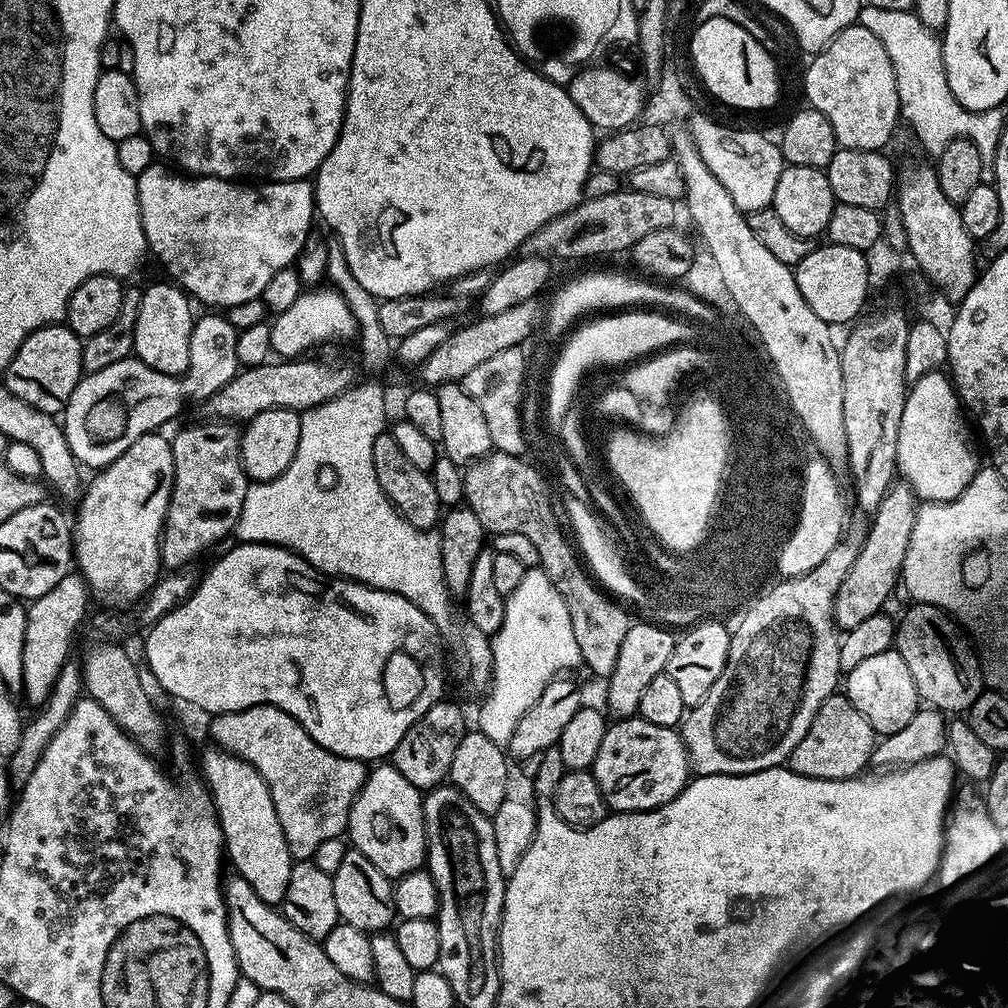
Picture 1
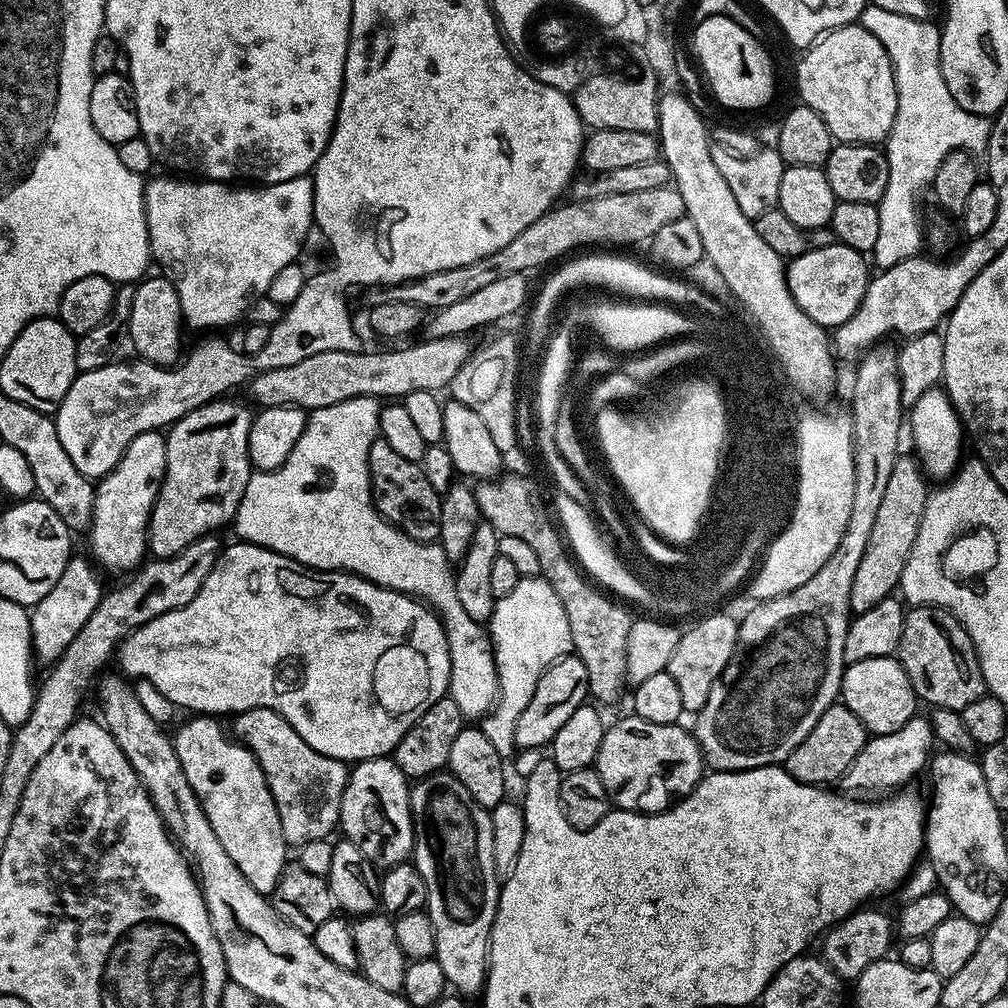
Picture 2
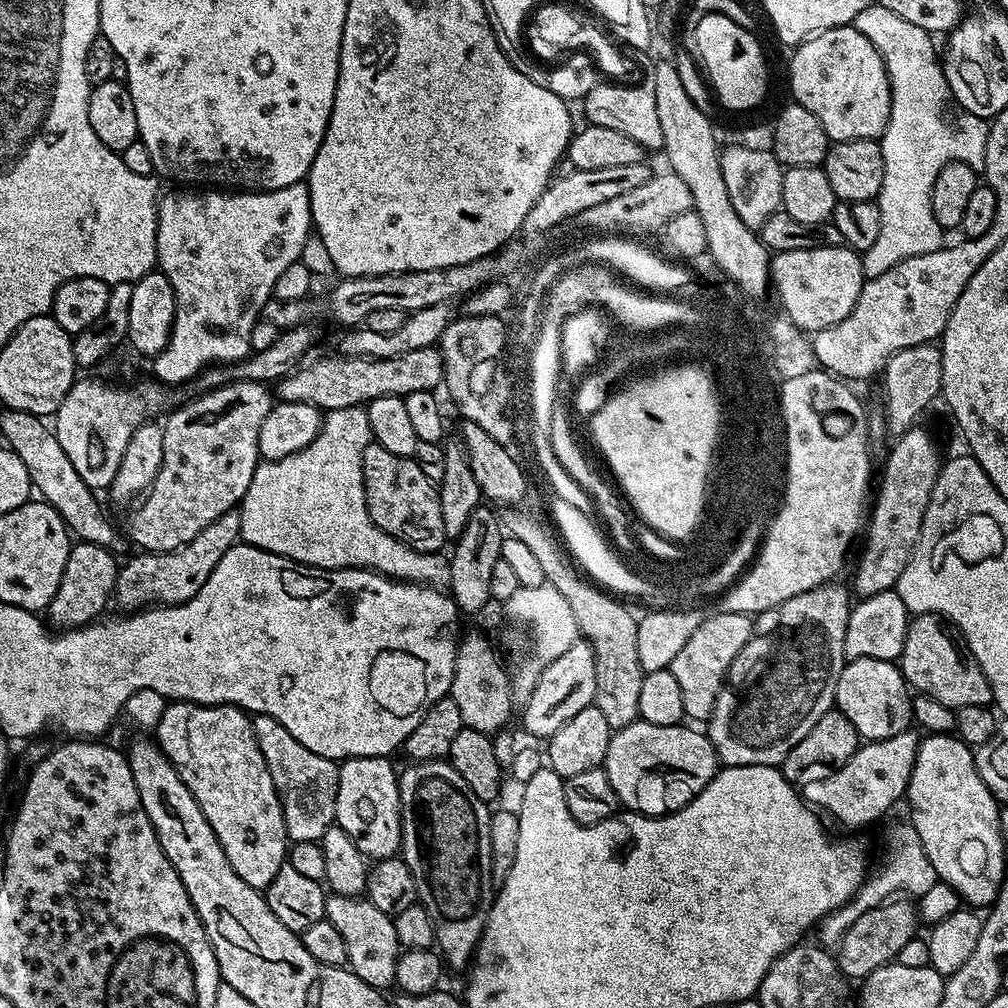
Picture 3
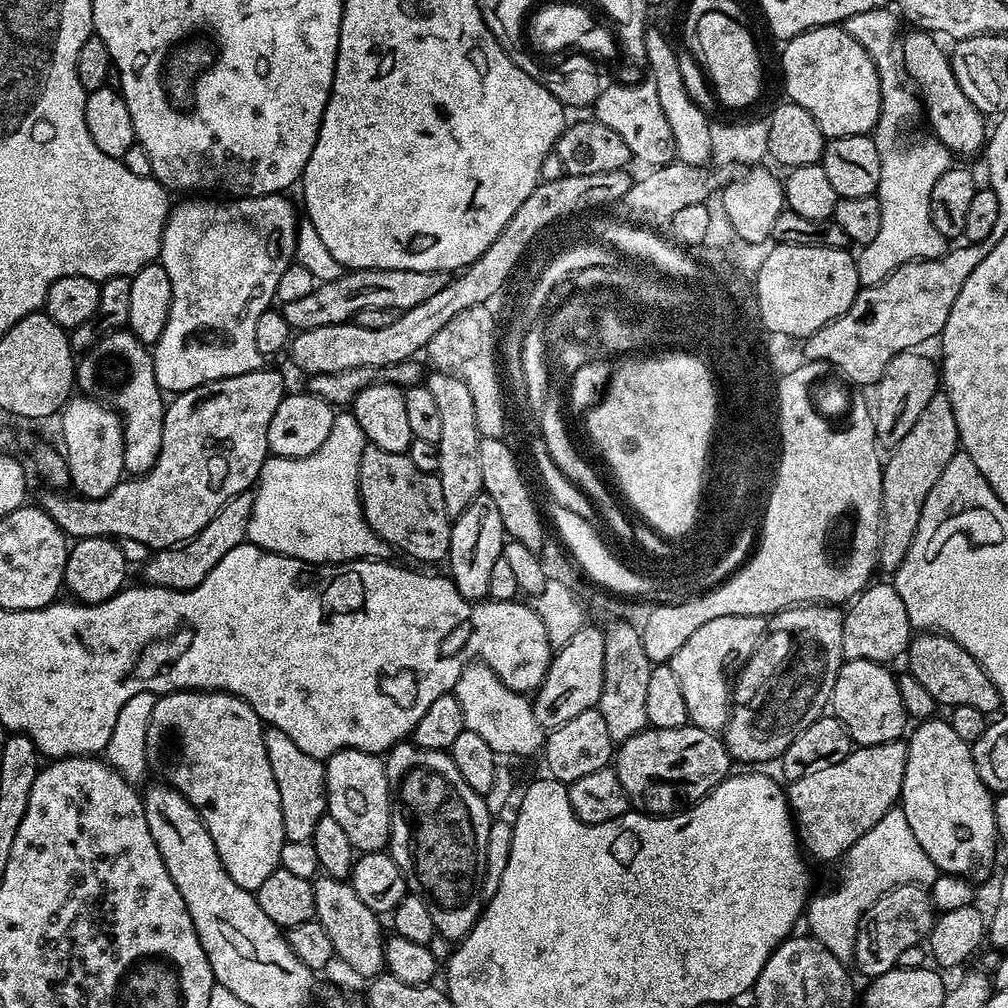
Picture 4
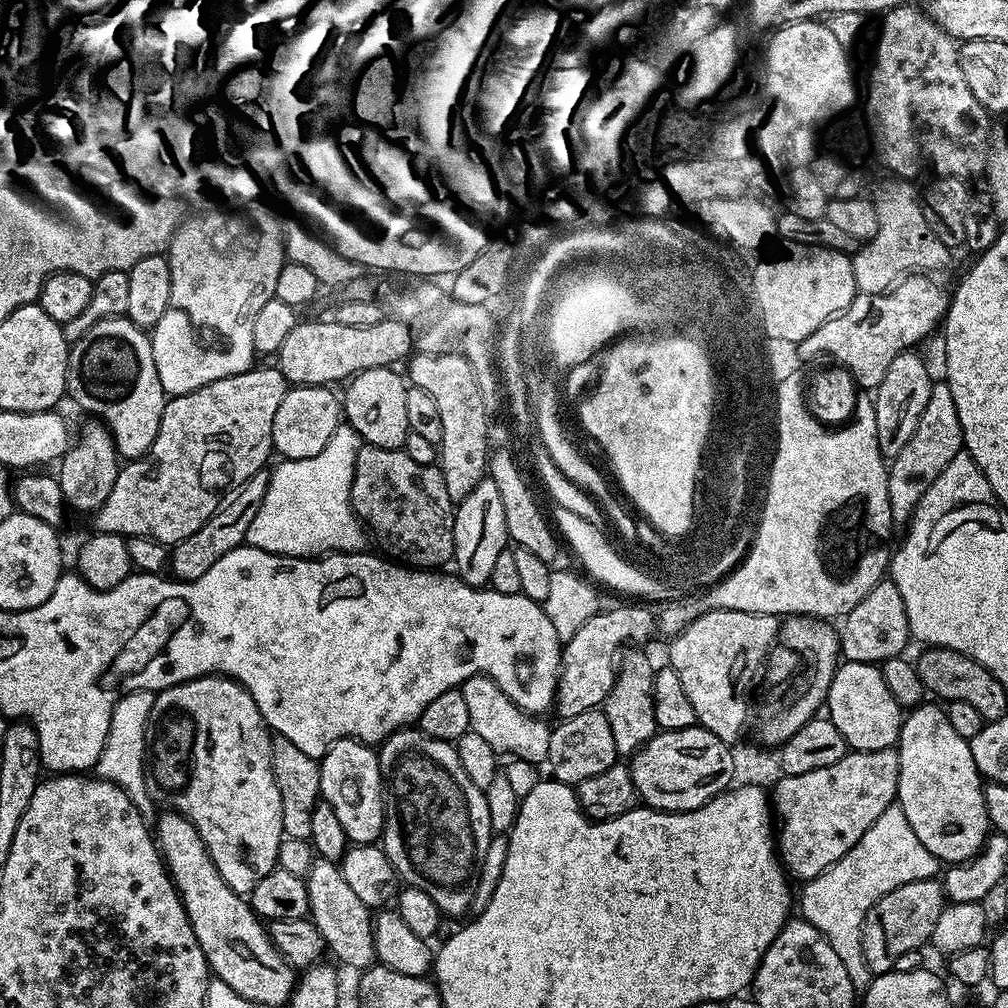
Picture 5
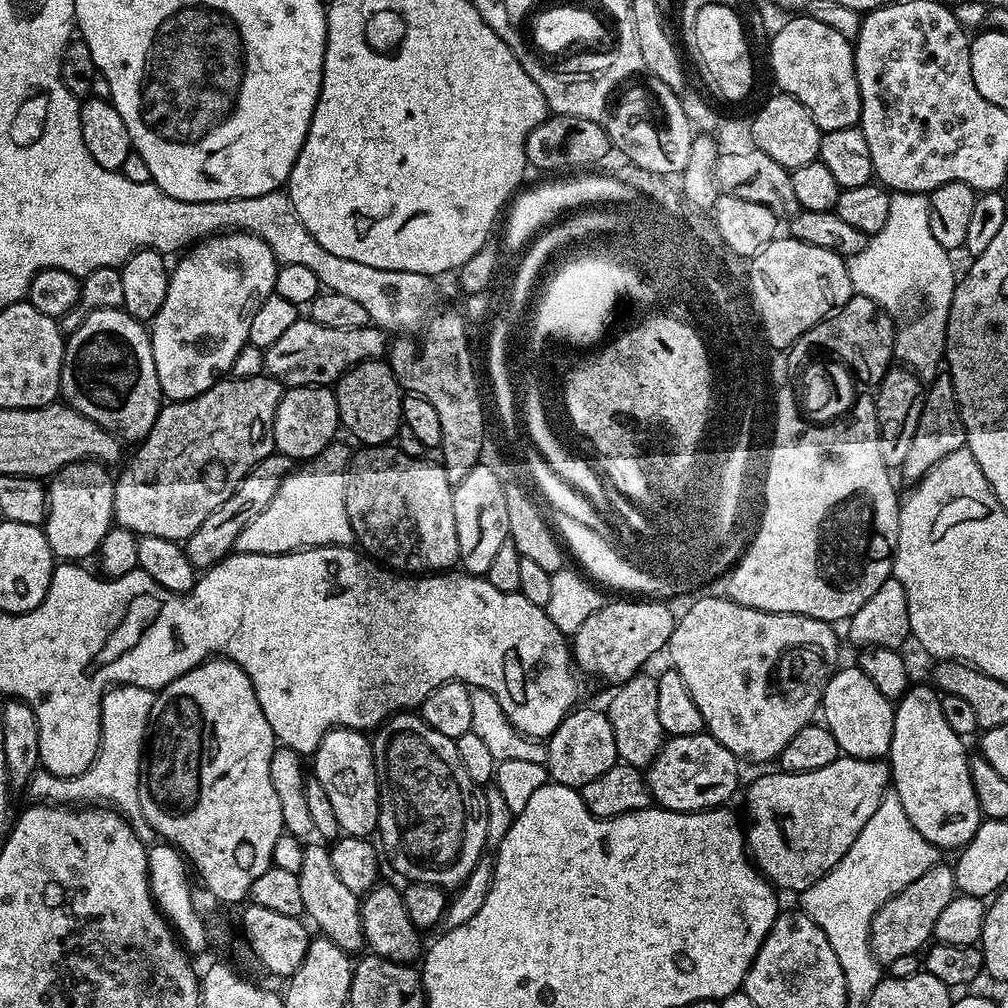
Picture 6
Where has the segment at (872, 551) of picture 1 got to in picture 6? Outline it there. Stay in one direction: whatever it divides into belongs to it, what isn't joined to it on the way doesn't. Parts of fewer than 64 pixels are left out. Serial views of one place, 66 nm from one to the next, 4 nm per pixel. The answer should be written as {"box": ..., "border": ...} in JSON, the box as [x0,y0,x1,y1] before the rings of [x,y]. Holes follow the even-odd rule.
{"box":[898,374,967,486],"border":[[[937,374],[931,377],[927,385],[922,402],[922,414],[918,418],[918,430],[914,430],[914,439],[910,441],[906,462],[902,462],[902,466],[898,469],[899,479],[901,476],[908,486],[915,486],[935,464],[946,458],[946,454],[954,454],[954,450],[965,447],[967,442],[966,426],[962,422],[952,378],[947,374]]]}

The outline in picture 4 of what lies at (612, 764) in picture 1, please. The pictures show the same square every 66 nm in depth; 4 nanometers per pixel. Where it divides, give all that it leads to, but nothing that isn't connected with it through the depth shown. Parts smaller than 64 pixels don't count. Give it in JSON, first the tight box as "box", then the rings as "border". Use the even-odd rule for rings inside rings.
{"box":[614,726,734,814],"border":[[[649,726],[643,732],[634,734],[634,738],[626,738],[615,749],[614,767],[618,782],[622,782],[622,790],[626,790],[629,801],[637,809],[648,814],[675,814],[687,809],[687,804],[695,805],[703,796],[715,793],[715,788],[719,784],[721,787],[733,771],[734,761],[728,754],[728,747],[717,733],[691,726],[670,730]]]}

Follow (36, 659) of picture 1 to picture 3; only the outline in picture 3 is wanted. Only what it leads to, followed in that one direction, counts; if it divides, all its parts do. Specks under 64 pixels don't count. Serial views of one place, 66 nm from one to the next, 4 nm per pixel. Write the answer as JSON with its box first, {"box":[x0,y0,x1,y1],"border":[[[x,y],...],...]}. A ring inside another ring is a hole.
{"box":[46,542,118,630],"border":[[[83,542],[73,543],[70,554],[66,558],[66,570],[62,570],[62,582],[58,582],[58,590],[54,594],[54,598],[48,603],[46,609],[46,616],[49,621],[53,620],[55,627],[60,630],[67,630],[69,628],[83,628],[86,624],[91,624],[93,620],[103,617],[105,615],[106,609],[104,607],[110,604],[113,599],[114,593],[116,591],[116,573],[118,571],[118,560],[117,557],[113,556],[112,553],[108,552],[102,546],[94,546],[93,544],[86,544]]]}

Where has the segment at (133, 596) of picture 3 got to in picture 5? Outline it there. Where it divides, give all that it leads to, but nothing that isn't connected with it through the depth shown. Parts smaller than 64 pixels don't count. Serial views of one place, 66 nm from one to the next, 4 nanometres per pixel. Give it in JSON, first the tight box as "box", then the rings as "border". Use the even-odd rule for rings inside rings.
{"box":[170,471,268,581],"border":[[[267,471],[255,472],[231,499],[221,503],[216,513],[201,528],[194,530],[190,538],[181,540],[171,549],[170,572],[175,579],[190,581],[202,578],[202,574],[206,574],[206,570],[210,570],[210,566],[222,558],[222,554],[230,554],[230,550],[241,547],[247,541],[250,522],[254,522],[254,514],[258,514],[262,498],[266,498],[268,478]]]}

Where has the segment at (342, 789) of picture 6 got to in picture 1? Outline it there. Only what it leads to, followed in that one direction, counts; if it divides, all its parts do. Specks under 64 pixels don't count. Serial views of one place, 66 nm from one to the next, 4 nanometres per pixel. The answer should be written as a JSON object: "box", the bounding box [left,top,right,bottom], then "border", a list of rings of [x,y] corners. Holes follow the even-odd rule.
{"box":[346,763,426,878],"border":[[[377,763],[364,779],[360,793],[354,798],[348,812],[346,836],[351,847],[370,858],[370,862],[374,862],[374,866],[378,866],[384,876],[399,878],[423,869],[426,853],[421,789],[406,782],[406,778],[402,778],[402,774],[398,774],[391,763]]]}

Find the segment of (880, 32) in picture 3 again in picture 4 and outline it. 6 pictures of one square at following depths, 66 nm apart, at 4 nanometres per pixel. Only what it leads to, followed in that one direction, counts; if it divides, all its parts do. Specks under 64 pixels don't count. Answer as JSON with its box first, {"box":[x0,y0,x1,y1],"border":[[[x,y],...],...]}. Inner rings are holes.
{"box":[842,6,953,286],"border":[[[888,6],[862,10],[862,14],[854,14],[842,24],[844,32],[850,34],[854,42],[861,44],[866,54],[870,54],[870,58],[876,64],[876,73],[880,79],[880,117],[876,123],[874,139],[882,158],[882,178],[878,189],[882,206],[882,230],[878,230],[874,242],[863,245],[856,256],[856,269],[860,275],[861,285],[864,286],[881,284],[895,268],[901,268],[903,264],[909,264],[911,260],[936,260],[950,248],[949,241],[945,240],[942,234],[938,234],[938,230],[934,230],[928,199],[930,190],[934,190],[934,182],[938,182],[938,178],[942,178],[942,174],[946,174],[946,170],[953,167],[953,153],[935,138],[912,140],[908,144],[907,138],[900,136],[900,132],[906,131],[915,122],[916,115],[919,117],[922,112],[922,101],[906,79],[900,24],[902,25],[901,17]]]}

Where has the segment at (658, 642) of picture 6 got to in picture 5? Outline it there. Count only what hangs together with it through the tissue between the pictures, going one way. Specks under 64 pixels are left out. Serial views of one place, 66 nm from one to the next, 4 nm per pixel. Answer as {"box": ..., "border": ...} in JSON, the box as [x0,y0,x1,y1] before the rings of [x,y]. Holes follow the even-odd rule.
{"box":[554,607,658,720],"border":[[[642,607],[646,608],[598,610],[574,633],[574,638],[563,641],[554,701],[554,712],[560,720],[569,720],[574,714],[600,708],[616,681],[620,647],[627,640],[648,640],[652,632],[654,636],[658,628],[657,617],[648,609],[651,607]]]}

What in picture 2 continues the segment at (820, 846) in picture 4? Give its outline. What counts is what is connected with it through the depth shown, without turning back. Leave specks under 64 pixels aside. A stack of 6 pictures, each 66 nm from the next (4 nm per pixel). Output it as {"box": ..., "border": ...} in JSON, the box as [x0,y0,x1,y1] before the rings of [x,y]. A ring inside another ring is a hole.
{"box":[838,714,934,800],"border":[[[917,714],[906,722],[906,726],[894,730],[894,734],[881,736],[869,735],[862,746],[858,758],[846,770],[846,774],[838,781],[838,788],[843,795],[854,800],[874,800],[887,797],[897,790],[903,789],[920,771],[929,767],[934,755],[934,737],[932,722],[927,715]]]}

